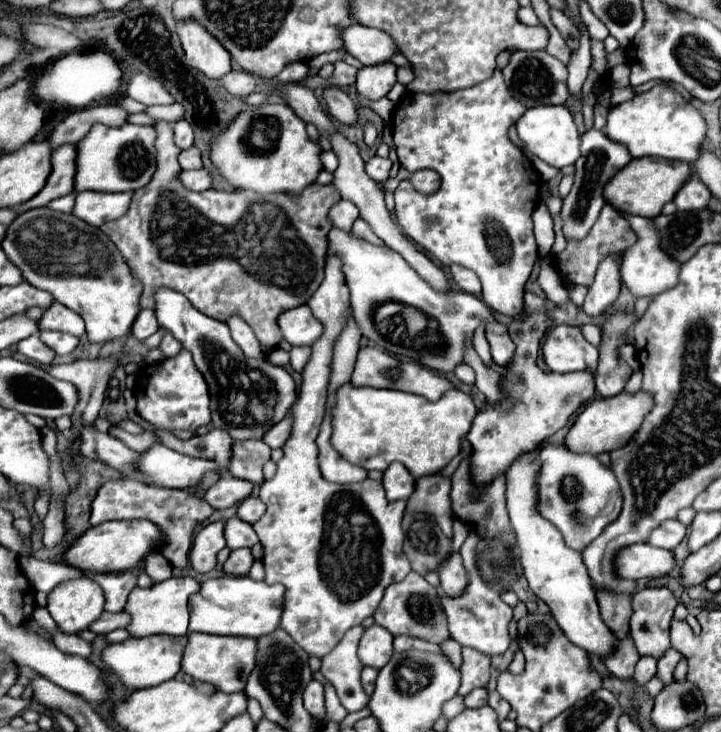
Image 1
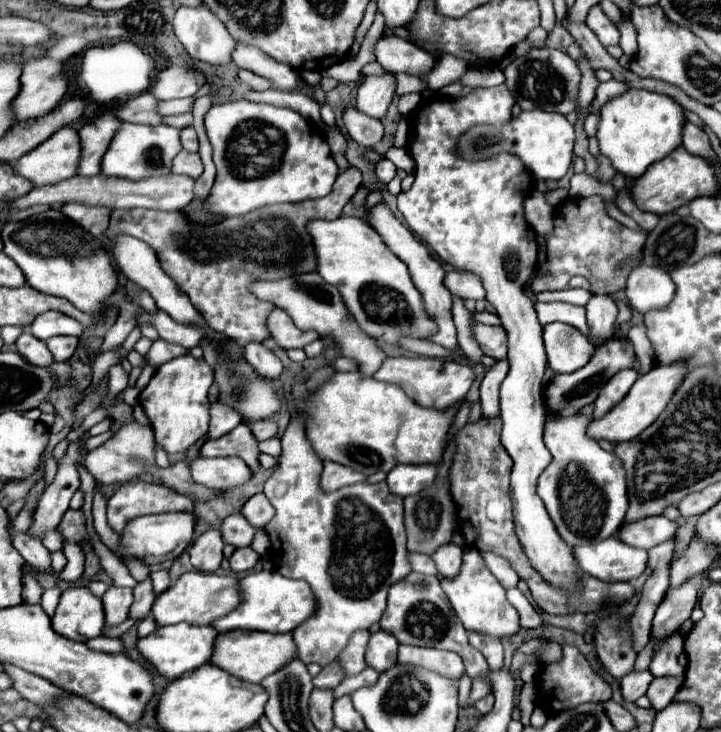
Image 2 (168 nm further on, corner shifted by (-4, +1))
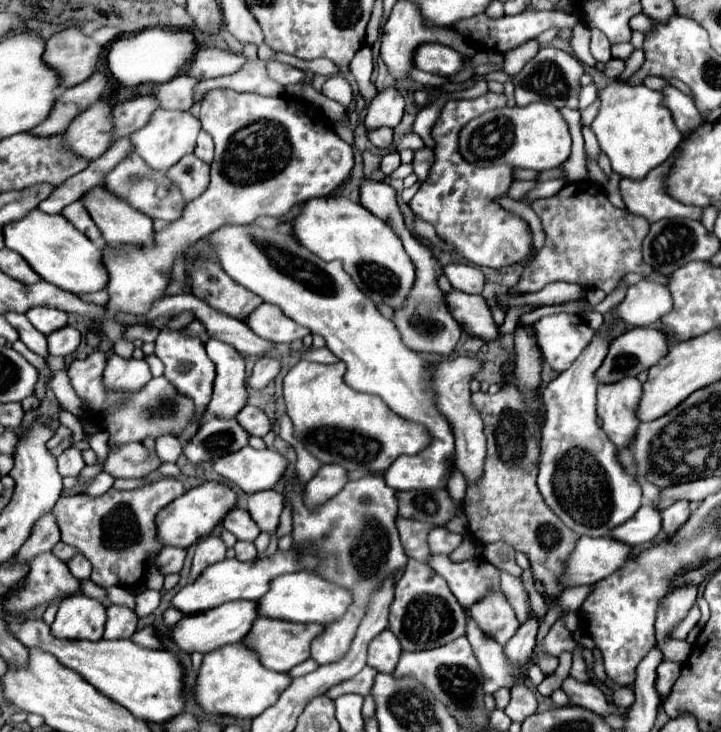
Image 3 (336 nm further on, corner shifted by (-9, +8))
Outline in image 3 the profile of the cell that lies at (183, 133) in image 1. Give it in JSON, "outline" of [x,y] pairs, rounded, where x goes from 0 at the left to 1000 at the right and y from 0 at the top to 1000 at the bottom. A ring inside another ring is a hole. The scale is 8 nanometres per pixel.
{"outline":[[[284,178],[276,180],[273,199],[270,199],[270,213],[279,216],[287,224],[293,224],[293,219],[295,219],[295,191],[293,191],[293,186]]]}

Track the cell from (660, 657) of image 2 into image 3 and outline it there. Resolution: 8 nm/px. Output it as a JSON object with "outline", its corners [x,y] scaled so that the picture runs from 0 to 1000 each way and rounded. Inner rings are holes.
{"outline":[[[931,902],[914,907],[914,913],[911,913],[911,945],[914,945],[914,951],[922,951],[931,945],[936,929],[942,926],[942,918],[945,918],[945,907],[936,907]]]}

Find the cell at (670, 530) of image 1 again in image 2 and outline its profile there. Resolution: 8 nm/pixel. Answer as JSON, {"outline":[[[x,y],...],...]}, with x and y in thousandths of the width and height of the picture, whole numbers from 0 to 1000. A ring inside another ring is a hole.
{"outline":[[[907,704],[907,706],[896,706],[896,709],[885,709],[885,712],[863,717],[854,734],[863,736],[863,742],[868,745],[899,753],[907,745],[921,742],[924,736],[935,734],[938,723],[940,717],[935,712],[924,709],[921,704]]]}

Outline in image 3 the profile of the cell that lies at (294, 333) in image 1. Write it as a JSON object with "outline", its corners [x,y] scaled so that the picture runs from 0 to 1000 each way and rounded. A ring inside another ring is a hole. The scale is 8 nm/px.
{"outline":[[[362,415],[359,421],[354,421],[343,437],[345,448],[376,467],[409,467],[417,464],[420,459],[426,459],[426,448],[409,443],[404,434],[393,432],[393,426],[387,421],[381,421],[379,415]]]}

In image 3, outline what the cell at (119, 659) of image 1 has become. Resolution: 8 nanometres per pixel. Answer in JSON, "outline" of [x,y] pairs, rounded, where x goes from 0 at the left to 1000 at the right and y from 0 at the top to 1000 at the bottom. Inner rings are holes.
{"outline":[[[331,820],[331,822],[315,822],[307,825],[304,831],[293,831],[287,836],[276,836],[268,842],[254,842],[243,855],[234,858],[234,872],[248,883],[251,891],[268,893],[268,891],[295,891],[312,880],[323,880],[340,872],[340,866],[348,858],[348,850],[356,842],[356,825],[345,820]]]}

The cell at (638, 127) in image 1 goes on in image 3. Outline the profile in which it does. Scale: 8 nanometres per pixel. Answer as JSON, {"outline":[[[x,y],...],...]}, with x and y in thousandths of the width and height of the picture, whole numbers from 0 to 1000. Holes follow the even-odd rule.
{"outline":[[[850,109],[834,123],[834,148],[820,169],[834,205],[845,213],[850,235],[864,243],[895,243],[895,238],[920,224],[947,191],[942,175],[936,175],[931,153],[920,145],[920,128],[900,123],[897,117],[872,117]]]}

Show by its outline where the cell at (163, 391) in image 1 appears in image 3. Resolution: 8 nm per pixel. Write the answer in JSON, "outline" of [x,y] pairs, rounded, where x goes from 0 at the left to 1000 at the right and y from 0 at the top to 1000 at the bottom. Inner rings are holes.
{"outline":[[[223,451],[215,467],[215,486],[229,497],[229,514],[237,525],[243,525],[243,533],[259,544],[265,544],[270,549],[270,568],[265,574],[265,579],[259,579],[257,590],[243,593],[243,598],[251,607],[259,607],[270,590],[276,587],[282,568],[284,568],[284,557],[293,546],[293,536],[295,536],[295,519],[298,519],[298,497],[290,492],[284,473],[276,467],[276,462],[259,462],[254,459],[248,451],[237,454],[237,451]]]}

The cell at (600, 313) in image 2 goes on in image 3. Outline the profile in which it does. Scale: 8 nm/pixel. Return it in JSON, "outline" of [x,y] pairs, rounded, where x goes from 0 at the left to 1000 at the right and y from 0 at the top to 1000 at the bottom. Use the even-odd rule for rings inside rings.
{"outline":[[[842,434],[811,481],[798,497],[778,508],[756,533],[753,546],[759,557],[756,582],[750,585],[750,626],[745,664],[756,689],[803,732],[845,732],[850,721],[875,708],[889,691],[889,664],[881,650],[870,648],[856,626],[856,612],[828,579],[822,508],[834,500],[845,456],[853,437]]]}

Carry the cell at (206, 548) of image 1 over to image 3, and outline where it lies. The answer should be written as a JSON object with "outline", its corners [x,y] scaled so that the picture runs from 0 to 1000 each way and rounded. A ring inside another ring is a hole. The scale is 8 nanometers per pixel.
{"outline":[[[284,732],[273,740],[270,746],[270,760],[268,760],[268,776],[265,776],[265,790],[270,792],[287,773],[307,768],[312,762],[315,746],[304,732]]]}

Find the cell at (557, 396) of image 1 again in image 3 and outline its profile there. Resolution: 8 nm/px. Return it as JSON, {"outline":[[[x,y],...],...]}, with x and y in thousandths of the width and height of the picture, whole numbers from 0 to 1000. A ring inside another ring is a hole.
{"outline":[[[878,448],[856,459],[825,511],[831,525],[850,525],[870,514],[883,514],[925,484],[925,459],[906,448]]]}

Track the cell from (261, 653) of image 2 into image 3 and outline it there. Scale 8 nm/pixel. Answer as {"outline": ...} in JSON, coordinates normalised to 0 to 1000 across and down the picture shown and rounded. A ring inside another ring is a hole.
{"outline":[[[356,842],[354,852],[348,855],[348,863],[343,863],[343,874],[337,880],[362,899],[368,913],[373,913],[379,918],[401,918],[406,910],[412,910],[429,899],[429,880],[445,861],[448,861],[445,852],[406,852],[406,850]]]}

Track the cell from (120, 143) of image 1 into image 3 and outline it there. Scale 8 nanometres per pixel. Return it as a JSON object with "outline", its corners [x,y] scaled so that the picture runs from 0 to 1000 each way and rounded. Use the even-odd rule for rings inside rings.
{"outline":[[[215,150],[209,156],[209,164],[187,178],[179,191],[184,197],[184,205],[182,210],[190,210],[196,213],[207,230],[215,230],[215,232],[232,232],[237,230],[240,224],[245,224],[254,213],[265,210],[268,202],[270,202],[270,191],[273,191],[273,183],[279,178],[279,167],[265,158],[262,153],[245,153],[245,150]]]}

